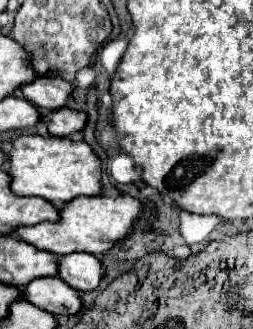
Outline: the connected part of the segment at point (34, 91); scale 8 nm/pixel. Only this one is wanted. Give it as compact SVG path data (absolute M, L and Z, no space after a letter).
M39 76L37 80L33 80L33 84L21 86L21 92L43 112L55 112L67 106L67 100L73 96L73 84L61 78Z

